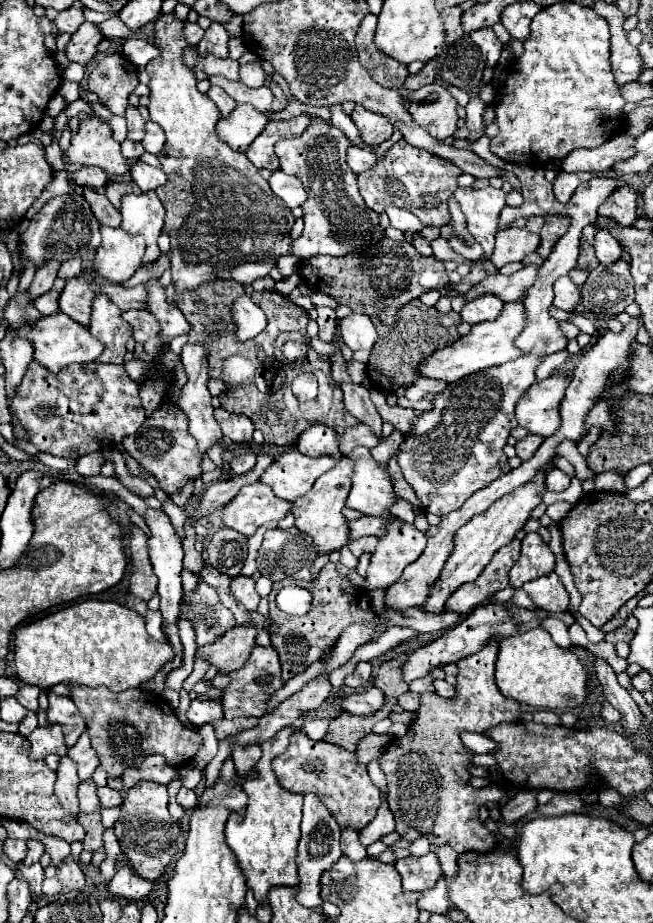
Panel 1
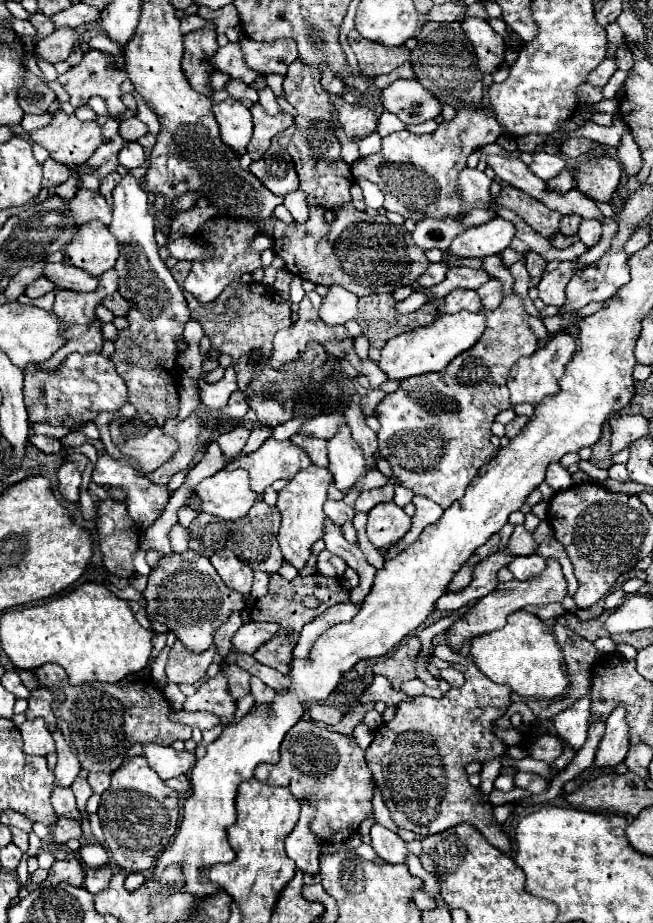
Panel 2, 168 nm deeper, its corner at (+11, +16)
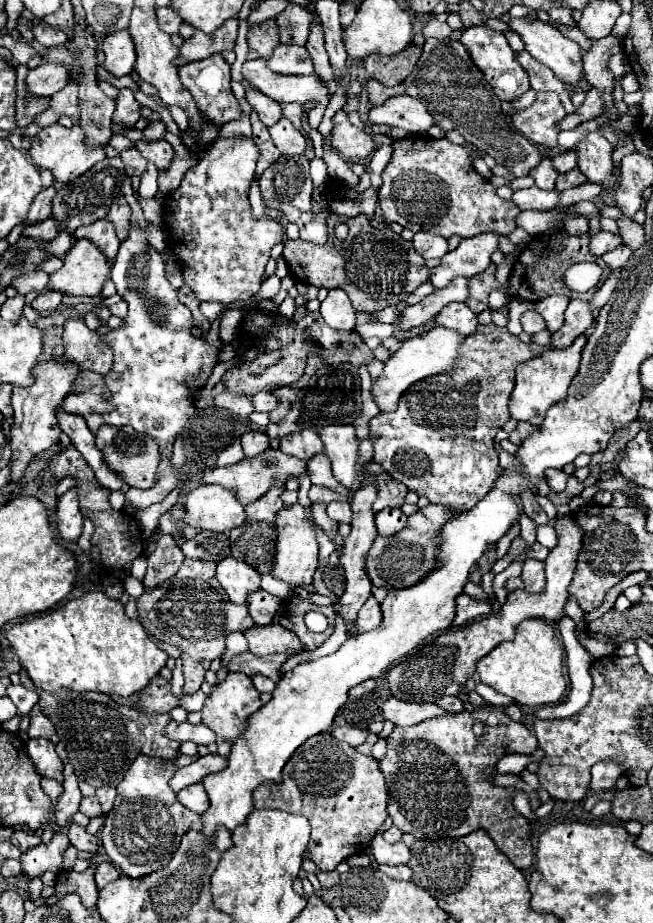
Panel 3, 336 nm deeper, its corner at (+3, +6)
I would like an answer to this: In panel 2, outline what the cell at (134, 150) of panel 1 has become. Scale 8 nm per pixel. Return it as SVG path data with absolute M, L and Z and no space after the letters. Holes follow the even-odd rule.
M108 118L108 122L102 126L102 136L104 142L100 144L100 148L74 170L78 176L78 190L84 188L84 190L98 192L100 180L116 170L118 152L120 148L124 148L124 144L128 144L128 140L124 140L118 134L118 120L114 118Z

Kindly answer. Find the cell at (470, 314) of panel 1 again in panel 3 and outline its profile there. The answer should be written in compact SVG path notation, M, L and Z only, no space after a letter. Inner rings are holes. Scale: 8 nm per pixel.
M450 302L446 308L442 308L442 312L436 316L436 324L454 328L464 336L470 336L478 330L478 318L464 302Z

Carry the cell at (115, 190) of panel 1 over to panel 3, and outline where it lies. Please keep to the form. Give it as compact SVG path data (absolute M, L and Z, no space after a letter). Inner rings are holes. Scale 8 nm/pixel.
M118 194L108 210L108 220L114 224L118 238L124 240L128 236L128 228L130 228L130 206L124 198L124 194Z

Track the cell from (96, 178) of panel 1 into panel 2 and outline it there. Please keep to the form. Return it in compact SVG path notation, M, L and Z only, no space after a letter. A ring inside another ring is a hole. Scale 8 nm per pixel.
M48 158L42 166L44 166L42 188L56 188L58 184L64 184L70 178L70 168L66 164L56 164L52 158Z

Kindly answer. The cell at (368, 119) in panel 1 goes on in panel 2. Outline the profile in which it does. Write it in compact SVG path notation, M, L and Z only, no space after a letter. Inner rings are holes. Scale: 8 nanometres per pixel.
M338 96L334 100L334 112L336 112L338 128L342 128L348 138L364 138L376 130L378 116L366 106L356 108L354 104L346 104Z

